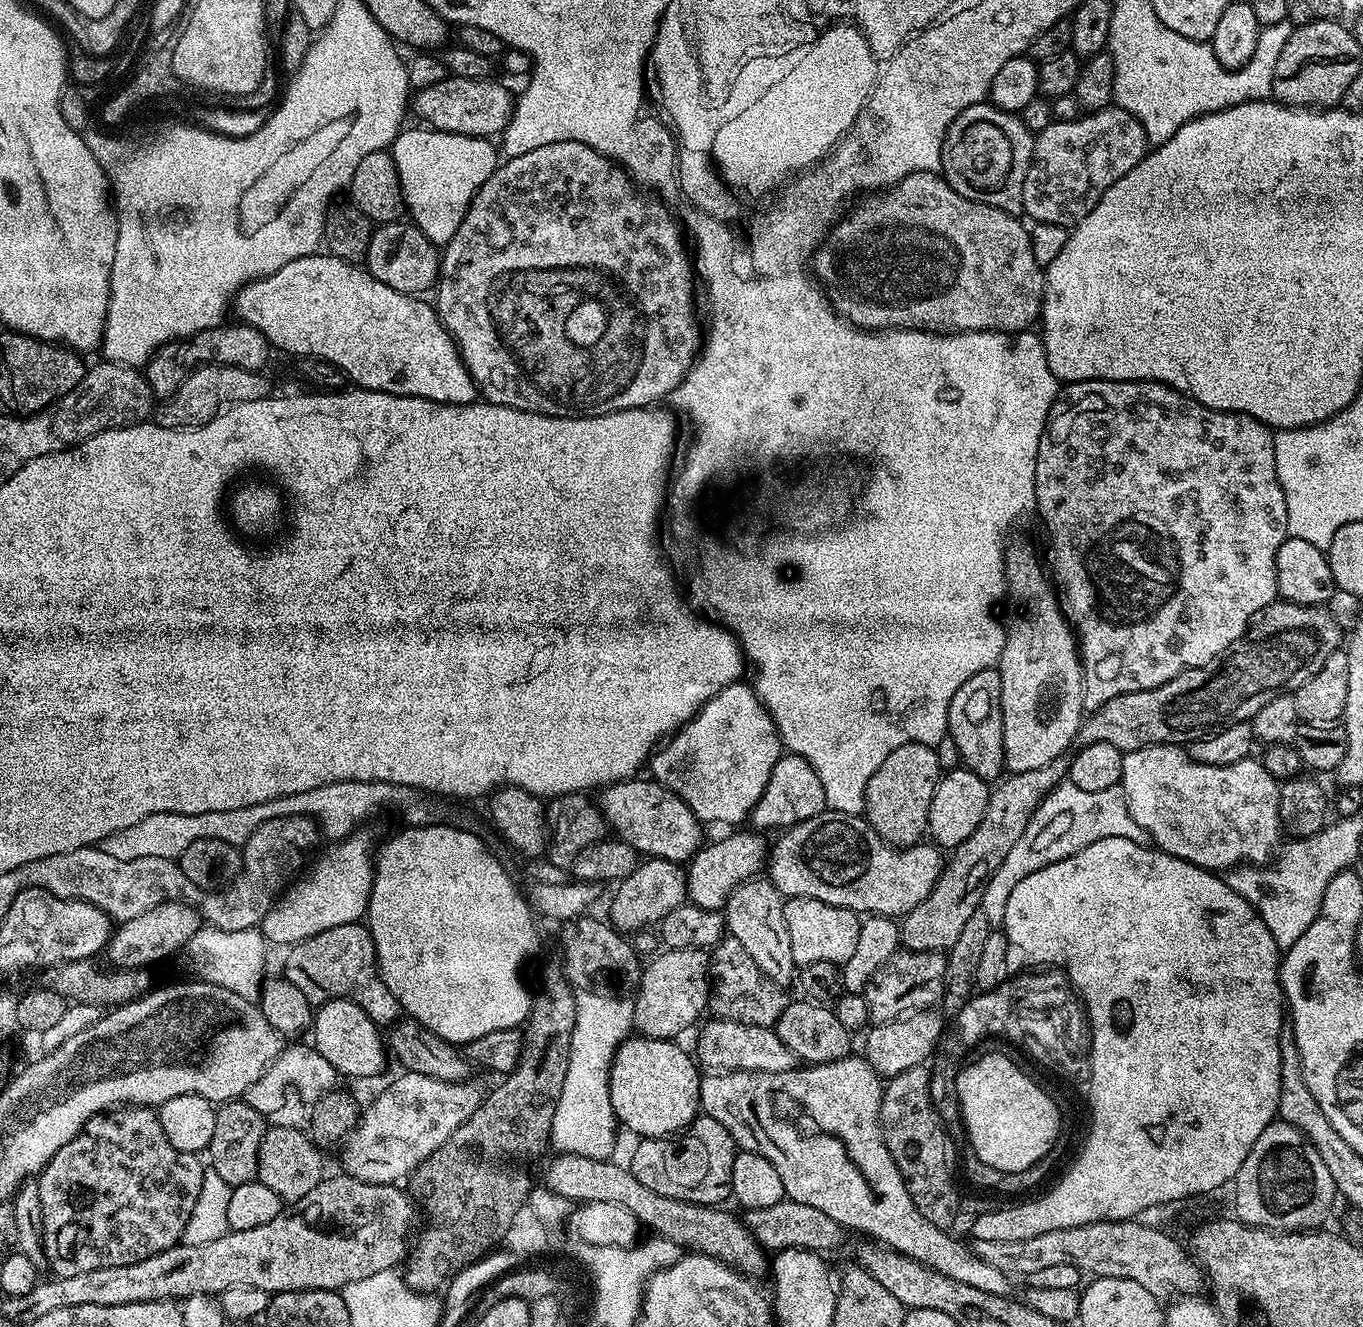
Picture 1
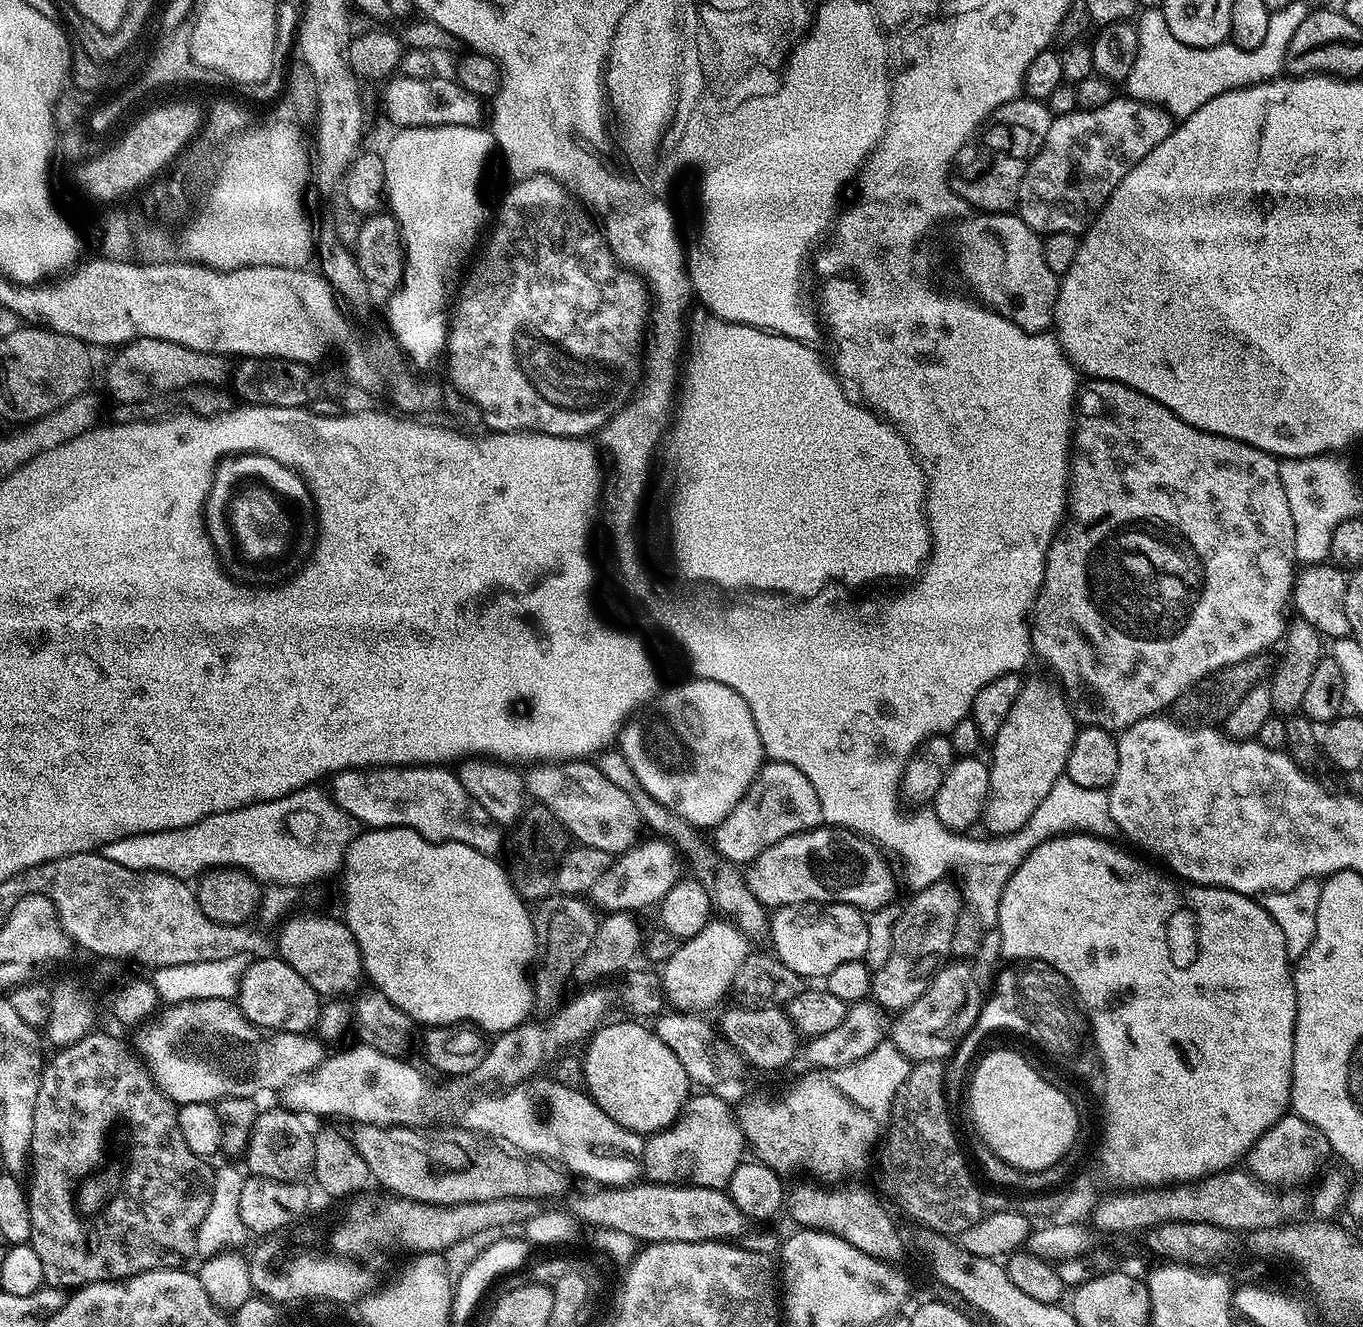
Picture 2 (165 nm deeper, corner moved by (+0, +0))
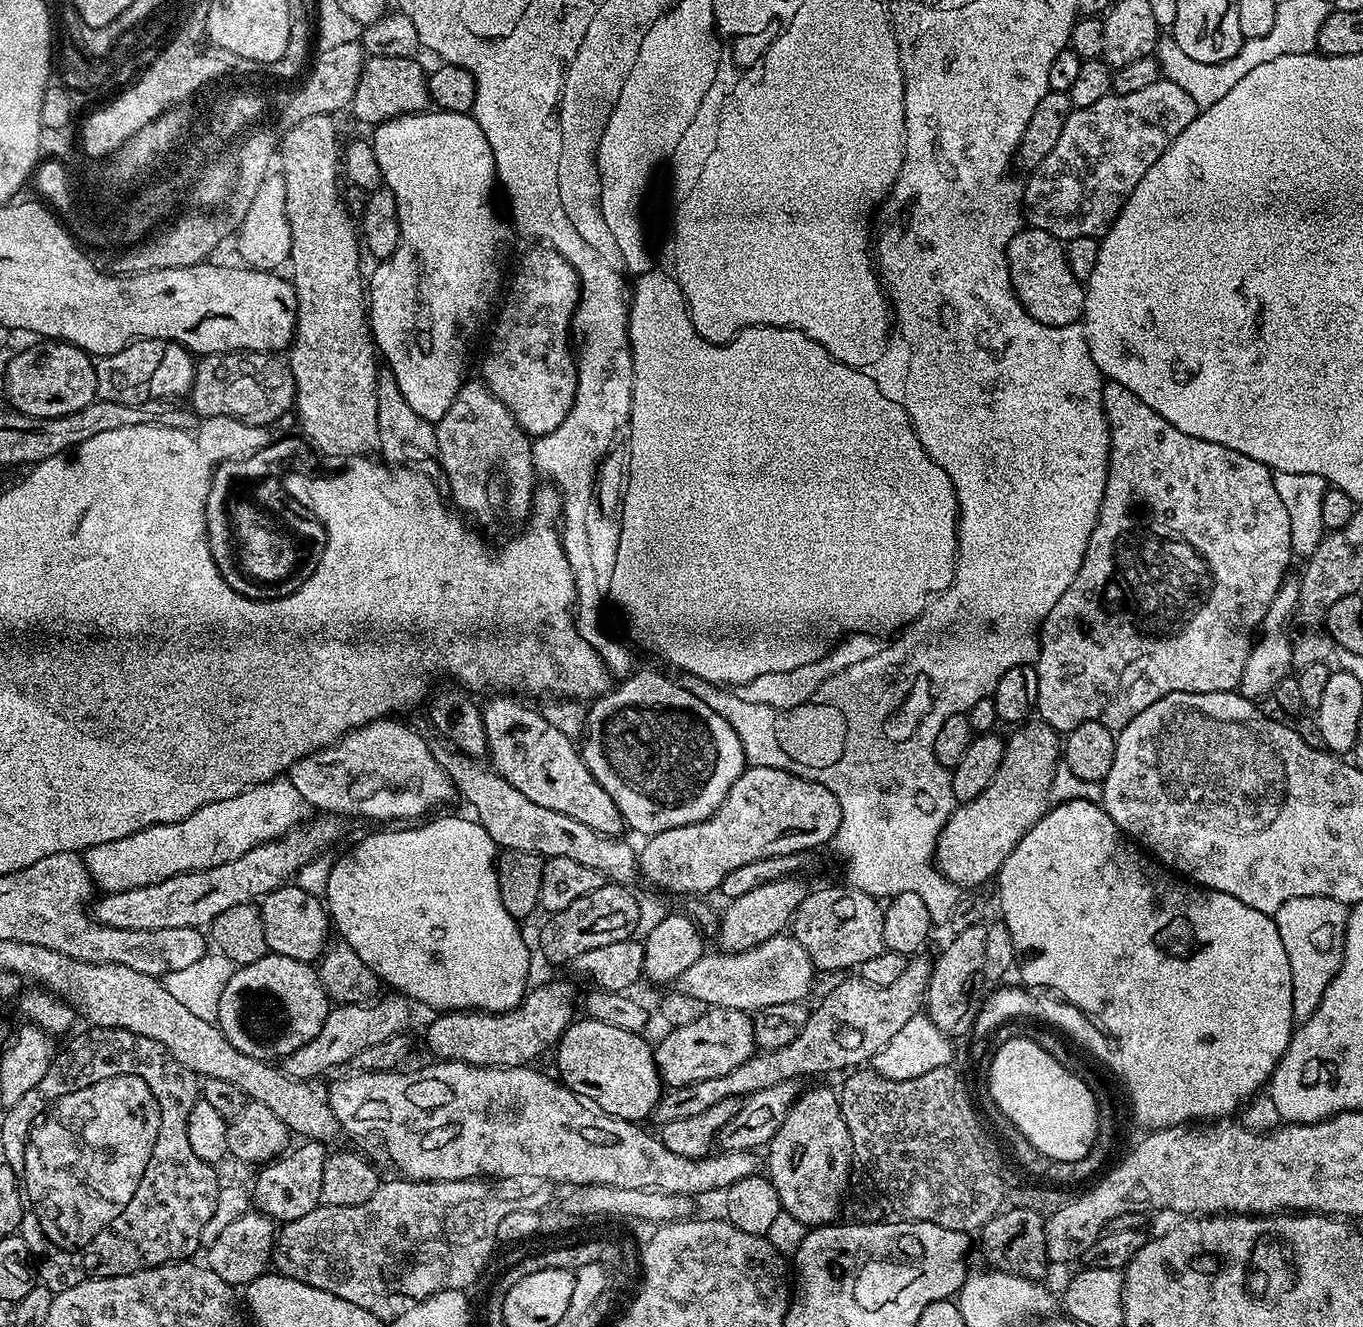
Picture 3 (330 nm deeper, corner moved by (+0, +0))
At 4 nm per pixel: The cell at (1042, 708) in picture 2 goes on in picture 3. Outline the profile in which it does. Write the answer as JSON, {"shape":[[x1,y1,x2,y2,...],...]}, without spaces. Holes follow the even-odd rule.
{"shape":[[1024,722,1015,729,1016,732,1012,737,1007,737,1004,745,1004,757,1002,762,998,766,998,770,994,774,994,778,990,782,990,786,986,786,986,790,982,790,982,794,978,794,978,798,973,800,965,800,959,806,953,807,951,816,948,817,948,821,944,824,944,829,940,831,940,836,936,839,936,859,934,861,937,868,940,869,942,875,944,875,950,883,959,886,961,889,970,888,966,890,972,890,975,884,984,884,988,879,995,877,999,873,1000,868,1006,862,1006,858,1010,858,1010,854,1014,850,1014,846,1018,846,1018,842,1022,842,1024,835,1031,830,1031,828,1044,817,1045,812,1050,807,1050,786,1055,780,1058,779,1058,772,1056,772,1056,764,1061,763,1062,760,1062,740,1061,737,1050,727,1050,725,1043,722]]}

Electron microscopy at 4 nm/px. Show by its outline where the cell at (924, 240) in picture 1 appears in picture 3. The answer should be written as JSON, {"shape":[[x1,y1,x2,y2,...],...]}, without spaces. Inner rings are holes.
{"shape":[[1021,227,1008,243,1008,273,1012,289,1024,311,1046,326,1061,328,1077,323,1084,314,1084,284,1074,274,1064,258,1064,244,1046,230]]}

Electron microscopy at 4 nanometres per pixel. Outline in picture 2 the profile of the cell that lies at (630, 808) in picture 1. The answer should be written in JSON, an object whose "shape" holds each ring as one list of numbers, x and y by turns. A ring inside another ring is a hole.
{"shape":[[581,758,536,762,529,768,532,769,526,772,527,795,546,808,549,817,555,823,557,820,576,839,573,841,577,845,619,854,641,839,642,823,633,799,621,787,614,786,610,778,605,778,595,763]]}

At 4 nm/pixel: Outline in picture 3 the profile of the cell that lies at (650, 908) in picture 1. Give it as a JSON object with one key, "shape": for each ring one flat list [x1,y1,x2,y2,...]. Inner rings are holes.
{"shape":[[552,980,541,988,527,993,520,1007,511,1012,493,1014,465,1010,446,1012,437,1015,436,1021,428,1028,428,1048,433,1057,445,1060,460,1060,473,1068,518,1068,533,1063,535,1056,544,1051,555,1049,560,1036,573,1023,572,999,576,992,564,980]]}

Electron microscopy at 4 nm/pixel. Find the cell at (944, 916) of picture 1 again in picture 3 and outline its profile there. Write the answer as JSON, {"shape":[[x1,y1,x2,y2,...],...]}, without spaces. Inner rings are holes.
{"shape":[[924,954,913,955,902,970,901,977,890,986,875,987,865,983,856,976,845,977,845,980,838,984,830,994,821,997,816,1008,809,1013,806,1026,802,1028,802,1033,793,1042,787,1043,784,1047,767,1049,753,1055,742,1064,730,1072,715,1076,714,1078,703,1079,702,1082,687,1084,686,1087,669,1089,663,1093,659,1102,655,1106,652,1118,657,1125,674,1121,678,1118,690,1118,695,1114,702,1114,703,1111,720,1102,722,1098,741,1097,746,1098,758,1090,769,1089,770,1086,781,1084,782,1081,797,1079,796,1076,804,1074,824,1074,832,1070,845,1071,849,1068,858,1068,869,1063,873,1057,879,1053,883,1046,889,1044,890,1039,898,1034,902,1027,910,1018,919,1015,923,1007,929,978,932,976,931,957,922,956]]}

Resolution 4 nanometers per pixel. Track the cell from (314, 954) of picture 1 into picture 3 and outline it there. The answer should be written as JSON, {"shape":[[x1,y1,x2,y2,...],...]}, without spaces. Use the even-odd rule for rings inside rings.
{"shape":[[289,882,283,888,275,888,269,896,263,897,258,907,269,952,277,952,280,956,307,964,319,961,324,955,324,949,330,943,330,917,321,897,302,890,299,883]]}

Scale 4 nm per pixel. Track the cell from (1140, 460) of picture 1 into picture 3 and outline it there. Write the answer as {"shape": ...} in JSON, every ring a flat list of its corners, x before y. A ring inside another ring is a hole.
{"shape":[[1108,380,1102,390,1102,406,1104,407,1104,417,1107,418,1110,429,1108,437,1108,477,1106,478,1106,490,1102,494,1102,506,1094,530,1090,534,1090,542,1082,566,1078,570,1074,582,1070,582,1070,590,1066,590,1066,594,1062,594,1062,598,1058,598,1058,602,1054,602,1054,610,1050,610,1050,614,1046,614,1046,618,1040,624,1040,653,1034,665,1038,674,1038,698,1036,699,1035,711,1038,716,1040,712,1039,719,1043,723,1050,725,1058,734,1072,732,1078,726,1082,726,1084,720,1102,722,1102,726,1106,726,1111,732,1118,734,1135,716,1142,714,1142,710,1146,710,1146,706,1154,706,1154,702,1158,702,1166,694,1174,694,1175,692,1231,692,1239,689,1242,670,1246,670,1248,655,1252,649,1254,637,1257,635,1262,618,1266,614,1266,610,1270,610,1270,602,1274,602,1278,590,1289,575,1288,567,1291,566,1292,559,1294,559,1290,514,1286,514,1286,506,1282,502,1282,498,1278,498,1278,490,1274,486,1274,478,1272,477,1273,469,1268,468,1254,458,1246,458,1246,454,1238,454,1238,450,1218,446,1218,442,1206,442,1202,438,1182,434,1182,430,1178,430,1178,426,1166,422,1166,418,1162,418,1162,414,1150,410,1150,406,1146,406,1146,402,1142,402,1142,398,1130,394,1130,390,1126,390,1126,386,1122,386,1113,380]]}

